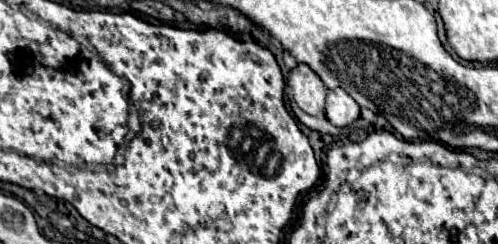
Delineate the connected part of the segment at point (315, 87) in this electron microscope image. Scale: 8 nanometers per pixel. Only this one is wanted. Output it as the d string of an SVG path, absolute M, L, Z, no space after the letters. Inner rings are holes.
M299 63L287 79L295 103L309 115L321 115L325 109L325 97L327 97L327 87L319 77L303 63Z

